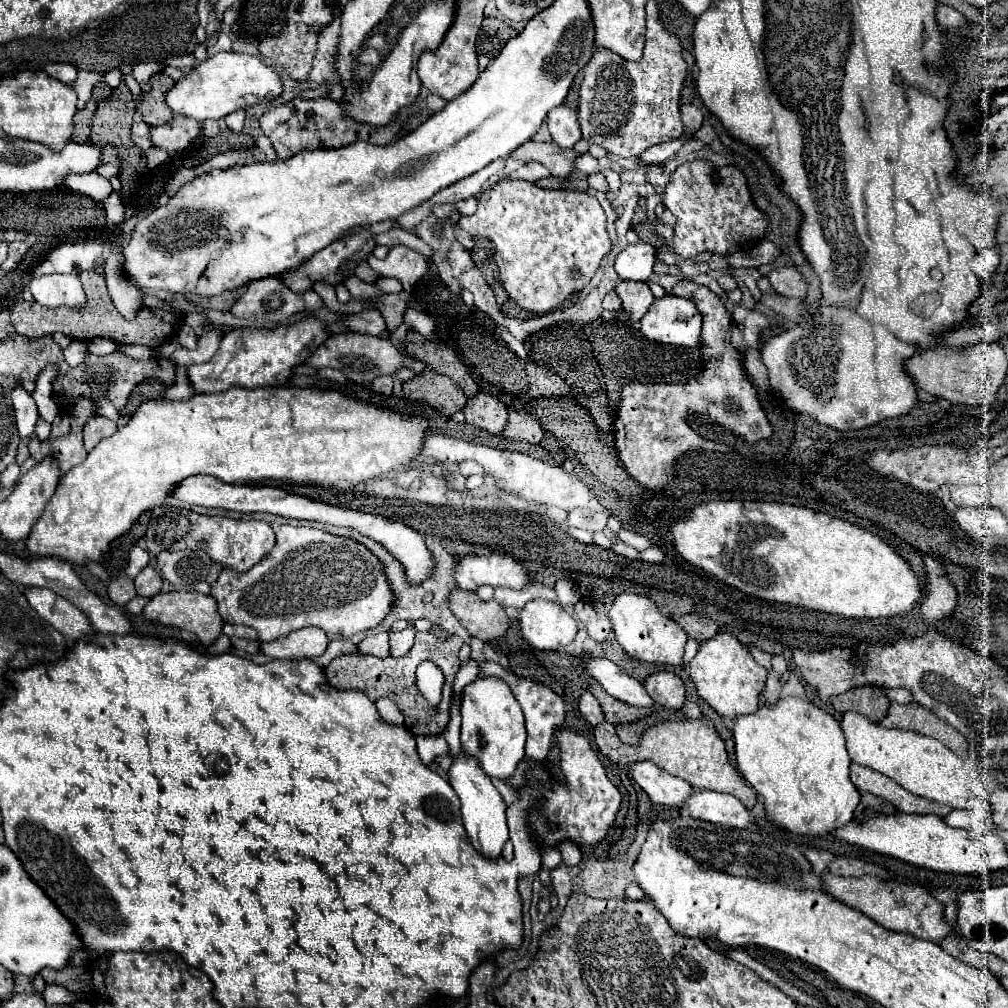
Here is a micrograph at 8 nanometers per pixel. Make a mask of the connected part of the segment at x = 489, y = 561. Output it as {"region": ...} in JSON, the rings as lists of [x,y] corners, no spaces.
{"region":[[[491,554],[487,558],[457,556],[453,566],[453,580],[455,586],[463,590],[477,590],[483,584],[489,584],[493,588],[523,590],[533,582],[533,576],[511,556]]]}

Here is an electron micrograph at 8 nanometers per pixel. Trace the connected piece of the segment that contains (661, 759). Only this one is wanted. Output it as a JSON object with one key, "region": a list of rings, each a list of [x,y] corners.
{"region":[[[665,720],[651,728],[647,728],[635,746],[623,746],[619,738],[615,738],[613,732],[601,732],[603,724],[595,726],[595,742],[597,748],[611,756],[611,762],[617,764],[635,764],[643,760],[651,760],[659,768],[667,770],[673,776],[679,776],[687,780],[693,788],[705,788],[715,792],[727,792],[739,798],[747,808],[753,808],[757,802],[757,792],[747,786],[747,782],[741,778],[741,774],[729,764],[725,744],[715,732],[715,728],[705,720]]]}

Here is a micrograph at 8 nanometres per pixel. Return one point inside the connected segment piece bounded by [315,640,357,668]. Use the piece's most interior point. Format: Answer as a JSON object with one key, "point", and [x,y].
{"point":[336,648]}

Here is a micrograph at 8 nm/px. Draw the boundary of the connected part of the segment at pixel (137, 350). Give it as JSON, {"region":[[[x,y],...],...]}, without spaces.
{"region":[[[127,344],[127,346],[119,346],[117,348],[119,352],[123,352],[123,354],[129,354],[131,358],[135,358],[135,360],[149,360],[151,356],[153,356],[153,352],[151,352],[151,348],[147,348],[147,346],[135,346],[135,344]]]}

